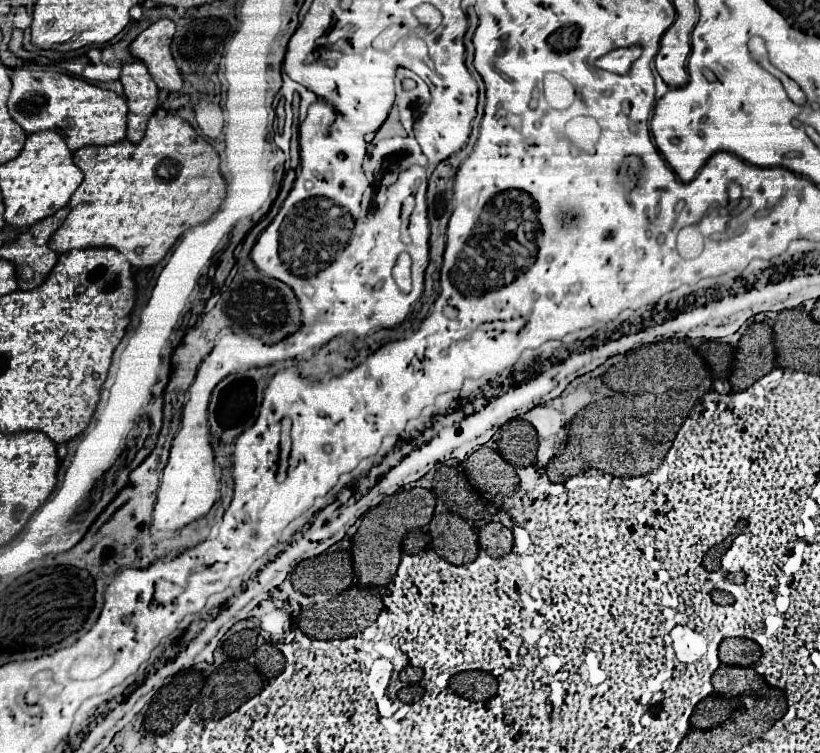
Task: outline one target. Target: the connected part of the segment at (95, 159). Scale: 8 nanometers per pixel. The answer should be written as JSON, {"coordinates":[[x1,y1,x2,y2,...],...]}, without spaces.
{"coordinates":[[167,114,165,118,153,116,139,144,121,140,109,146,85,146,73,152,73,162,81,168,85,178,71,196,65,222,49,240,49,248,57,254,73,248,115,248,129,260,131,266,151,268,167,256,171,246,187,228,205,222,225,200,225,180,219,172,217,150,185,120,173,114]]}

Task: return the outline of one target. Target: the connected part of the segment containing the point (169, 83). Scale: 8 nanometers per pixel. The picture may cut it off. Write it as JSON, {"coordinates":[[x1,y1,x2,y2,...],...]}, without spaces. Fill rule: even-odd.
{"coordinates":[[163,18,143,30,129,46,129,52,147,66,155,84,169,92,177,92,183,88,183,78,175,66,169,48,173,34,175,24]]}

